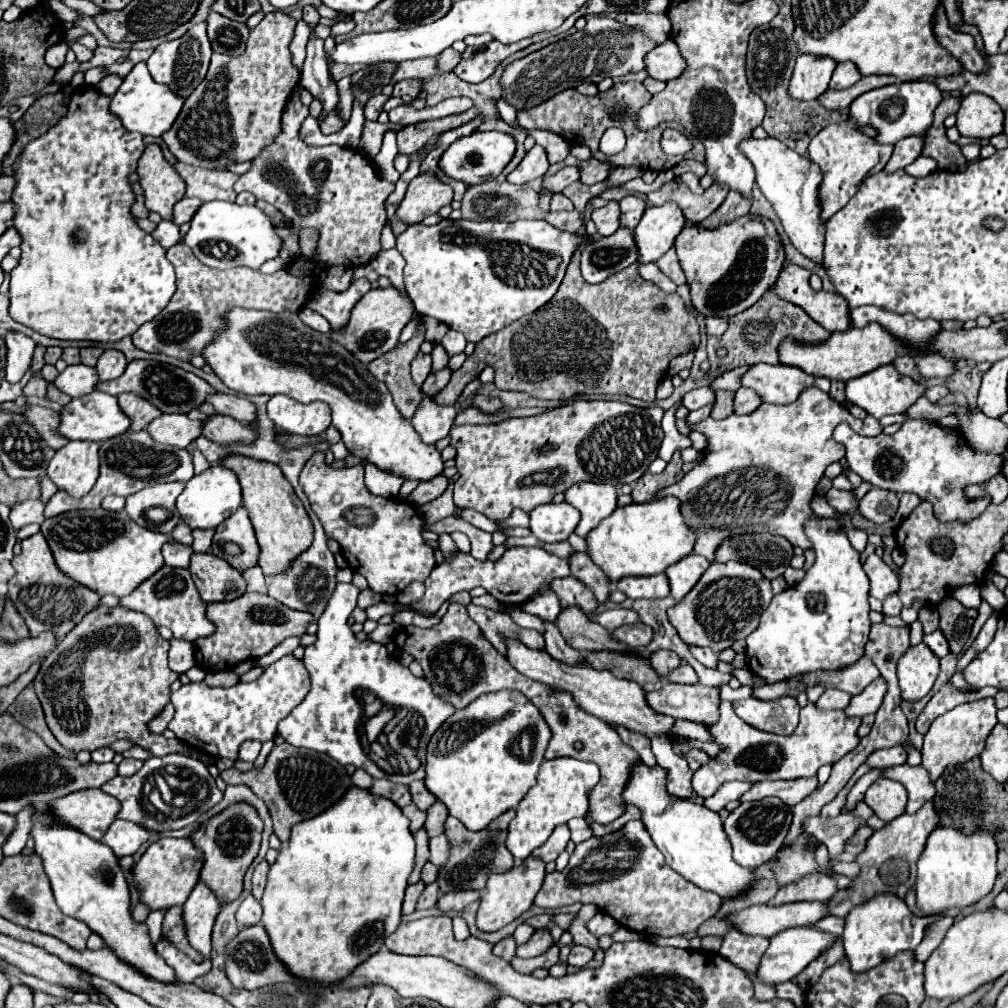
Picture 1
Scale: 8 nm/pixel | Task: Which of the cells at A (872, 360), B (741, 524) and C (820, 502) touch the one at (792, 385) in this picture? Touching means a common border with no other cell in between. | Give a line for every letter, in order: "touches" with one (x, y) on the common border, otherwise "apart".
A: touches (805, 371)
B: touches (797, 396)
C: apart

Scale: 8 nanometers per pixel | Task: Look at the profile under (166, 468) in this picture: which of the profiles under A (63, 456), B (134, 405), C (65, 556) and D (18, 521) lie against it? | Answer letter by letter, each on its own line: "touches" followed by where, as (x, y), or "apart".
A: touches (95, 482)
B: touches (136, 431)
C: touches (73, 510)
D: touches (43, 511)

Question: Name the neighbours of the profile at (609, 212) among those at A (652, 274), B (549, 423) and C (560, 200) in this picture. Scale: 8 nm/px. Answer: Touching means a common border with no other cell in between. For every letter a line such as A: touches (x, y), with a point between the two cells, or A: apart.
A: apart
B: apart
C: apart

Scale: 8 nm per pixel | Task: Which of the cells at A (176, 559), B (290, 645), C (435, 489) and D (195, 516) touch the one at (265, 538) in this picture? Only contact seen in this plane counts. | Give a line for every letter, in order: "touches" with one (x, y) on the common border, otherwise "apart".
A: apart
B: apart
C: apart
D: touches (237, 479)

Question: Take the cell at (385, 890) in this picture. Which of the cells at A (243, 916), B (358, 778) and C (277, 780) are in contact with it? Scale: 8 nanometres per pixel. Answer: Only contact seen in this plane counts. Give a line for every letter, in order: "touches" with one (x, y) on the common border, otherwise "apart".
A: touches (262, 912)
B: touches (361, 787)
C: touches (315, 815)

